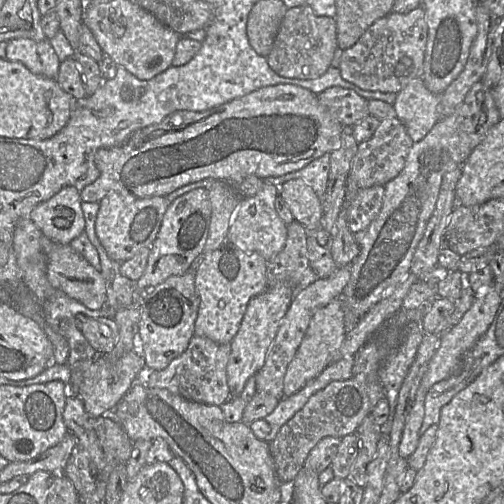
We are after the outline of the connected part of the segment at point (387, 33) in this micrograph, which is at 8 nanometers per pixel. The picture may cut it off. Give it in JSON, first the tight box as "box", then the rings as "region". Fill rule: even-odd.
{"box":[338,6,428,93],"region":[[[420,6],[406,14],[394,13],[376,20],[351,47],[343,50],[338,67],[341,77],[363,90],[398,93],[411,80],[422,78],[428,39],[425,9]]]}

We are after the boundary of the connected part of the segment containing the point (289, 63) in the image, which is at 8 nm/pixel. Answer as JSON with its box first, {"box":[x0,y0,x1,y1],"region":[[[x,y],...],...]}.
{"box":[266,6,337,79],"region":[[[297,6],[286,11],[266,59],[270,68],[282,77],[315,79],[327,71],[337,48],[335,18],[316,16],[310,6]]]}

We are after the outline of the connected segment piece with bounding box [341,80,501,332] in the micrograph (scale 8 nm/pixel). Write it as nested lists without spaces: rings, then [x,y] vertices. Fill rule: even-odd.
[[[480,80],[451,115],[440,118],[422,140],[413,143],[404,168],[385,185],[379,214],[367,228],[353,234],[359,254],[350,265],[350,279],[341,297],[347,332],[410,273],[415,250],[434,212],[444,175],[456,166],[463,166],[473,149],[500,119],[493,87]]]

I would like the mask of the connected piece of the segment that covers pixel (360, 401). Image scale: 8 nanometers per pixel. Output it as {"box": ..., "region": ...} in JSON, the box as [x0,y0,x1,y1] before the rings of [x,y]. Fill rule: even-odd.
{"box":[269,377,385,482],"region":[[[351,377],[330,382],[324,389],[312,395],[307,403],[278,431],[269,442],[270,454],[280,482],[294,481],[310,451],[325,437],[342,438],[356,432],[363,419],[385,396],[380,379],[365,381]]]}

